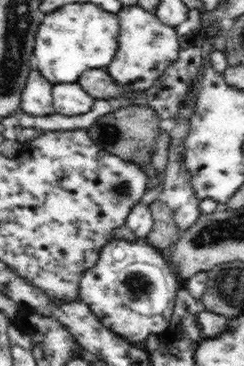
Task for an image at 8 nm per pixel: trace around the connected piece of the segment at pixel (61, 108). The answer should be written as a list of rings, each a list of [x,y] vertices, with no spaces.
[[[78,81],[55,84],[52,87],[52,99],[55,112],[68,117],[88,113],[95,101]]]

